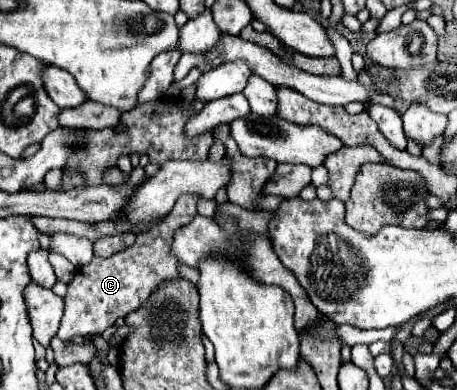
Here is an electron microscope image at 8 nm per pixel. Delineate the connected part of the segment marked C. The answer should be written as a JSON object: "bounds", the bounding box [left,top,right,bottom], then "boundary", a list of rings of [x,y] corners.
{"bounds":[57,194,197,340],"boundary":[[[183,194],[177,198],[171,214],[167,214],[161,222],[151,226],[145,232],[139,232],[133,246],[117,252],[109,258],[93,256],[93,260],[81,266],[75,272],[75,278],[69,282],[69,290],[65,294],[65,314],[61,318],[61,328],[57,336],[61,340],[69,340],[73,336],[101,334],[105,328],[113,326],[117,318],[125,318],[135,312],[163,280],[179,278],[179,258],[173,254],[173,234],[191,222],[197,214],[197,196]]]}

